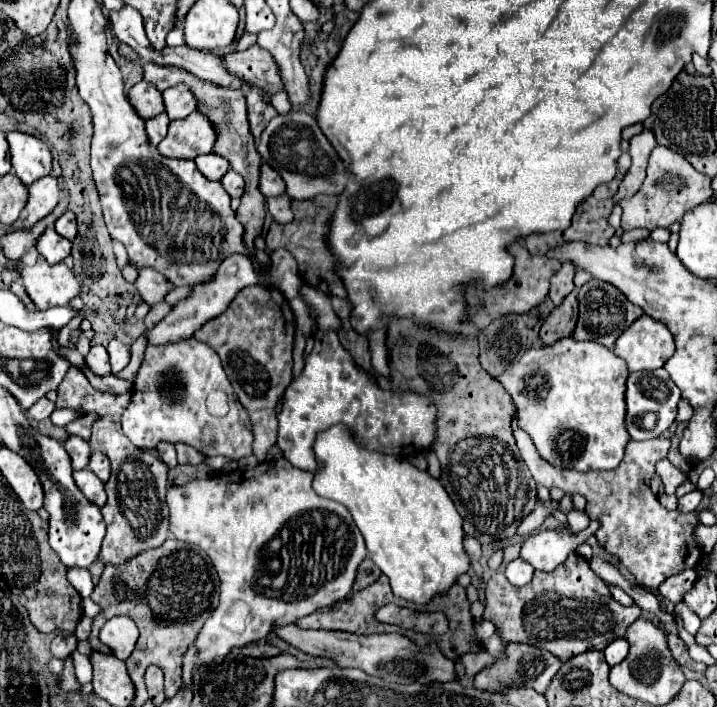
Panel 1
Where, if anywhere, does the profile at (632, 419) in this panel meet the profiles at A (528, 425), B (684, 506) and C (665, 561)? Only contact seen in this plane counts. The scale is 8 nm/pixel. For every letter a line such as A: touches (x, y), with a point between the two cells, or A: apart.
A: touches (626, 407)
B: apart
C: touches (645, 439)

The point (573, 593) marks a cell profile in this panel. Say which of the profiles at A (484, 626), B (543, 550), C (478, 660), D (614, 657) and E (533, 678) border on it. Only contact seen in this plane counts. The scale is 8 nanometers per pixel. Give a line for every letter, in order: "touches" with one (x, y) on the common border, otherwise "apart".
A: touches (491, 623)
B: touches (555, 566)
C: apart
D: touches (612, 641)
E: touches (537, 646)

